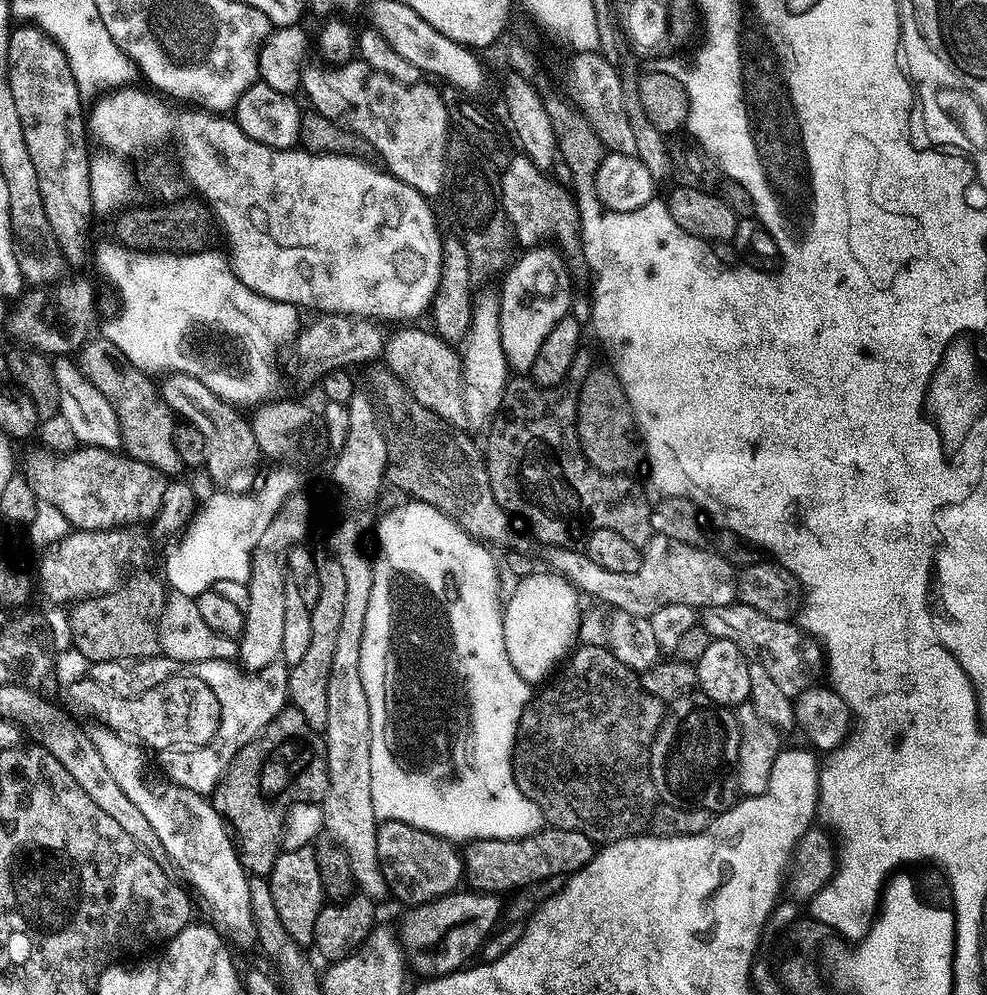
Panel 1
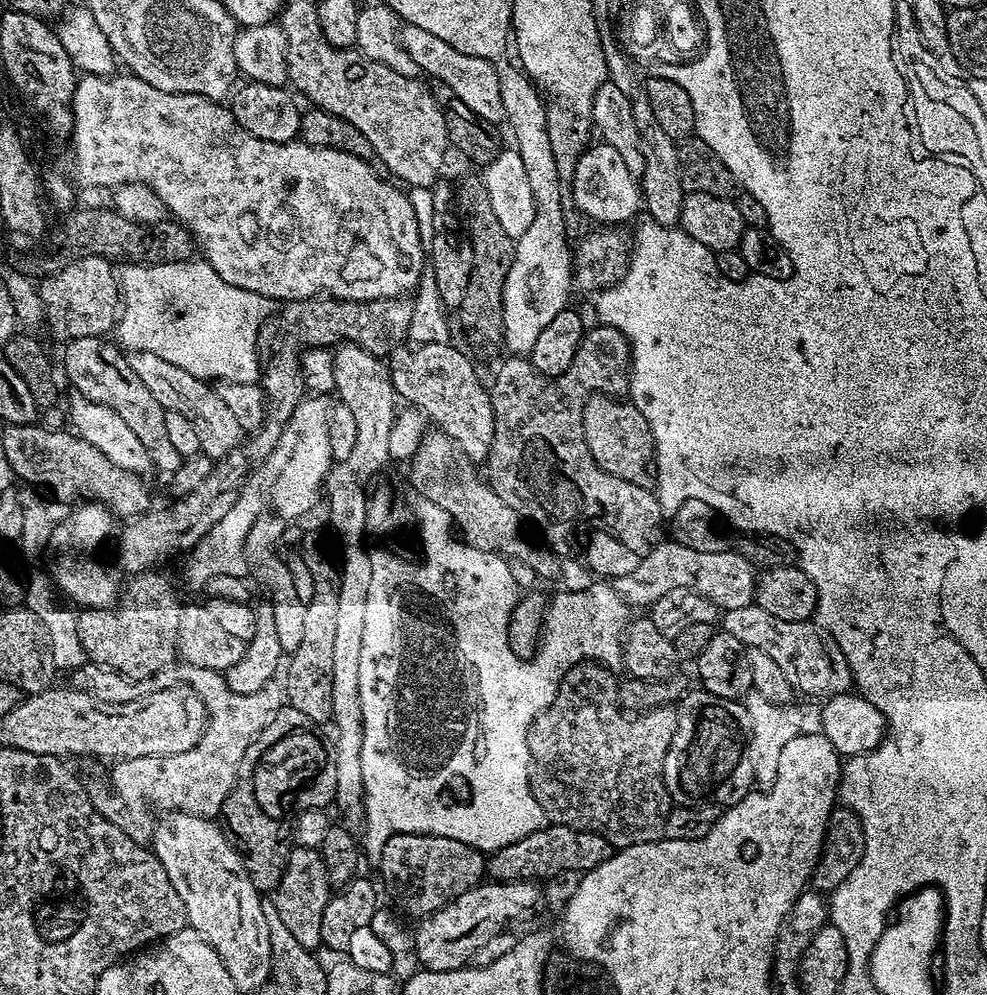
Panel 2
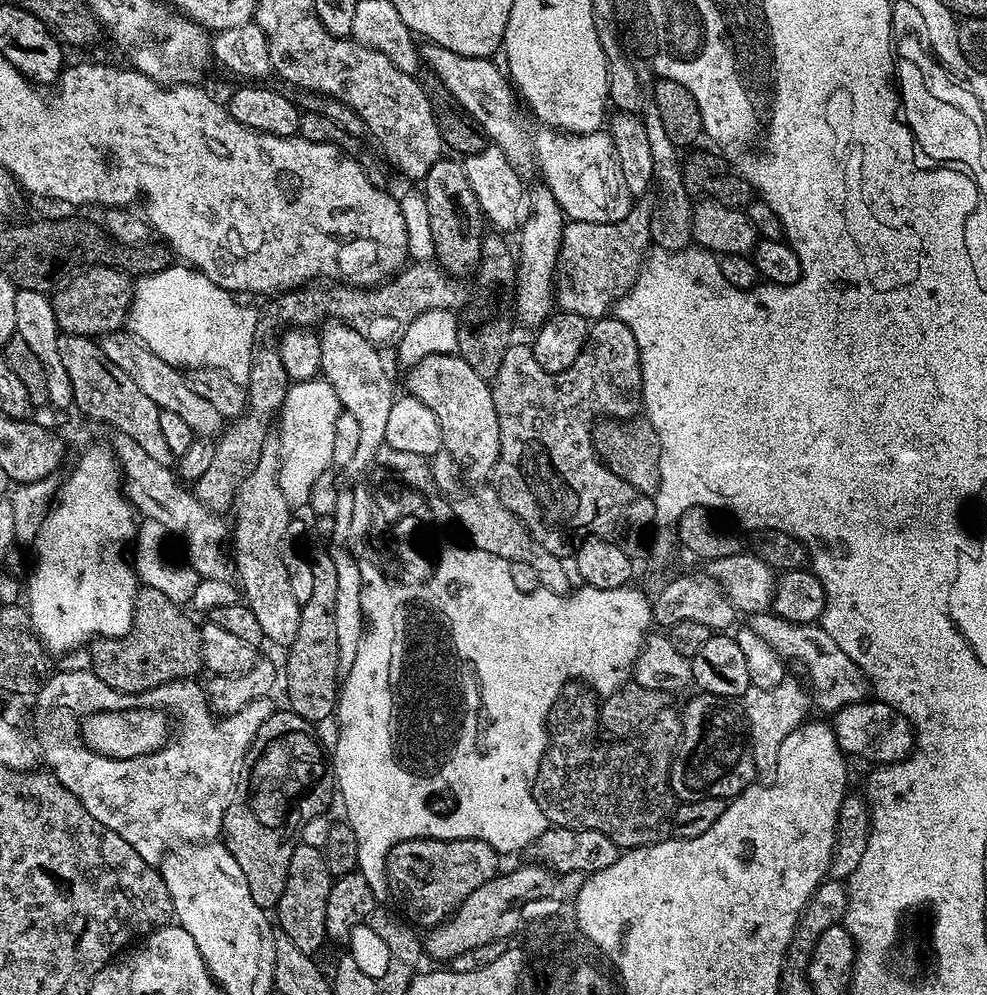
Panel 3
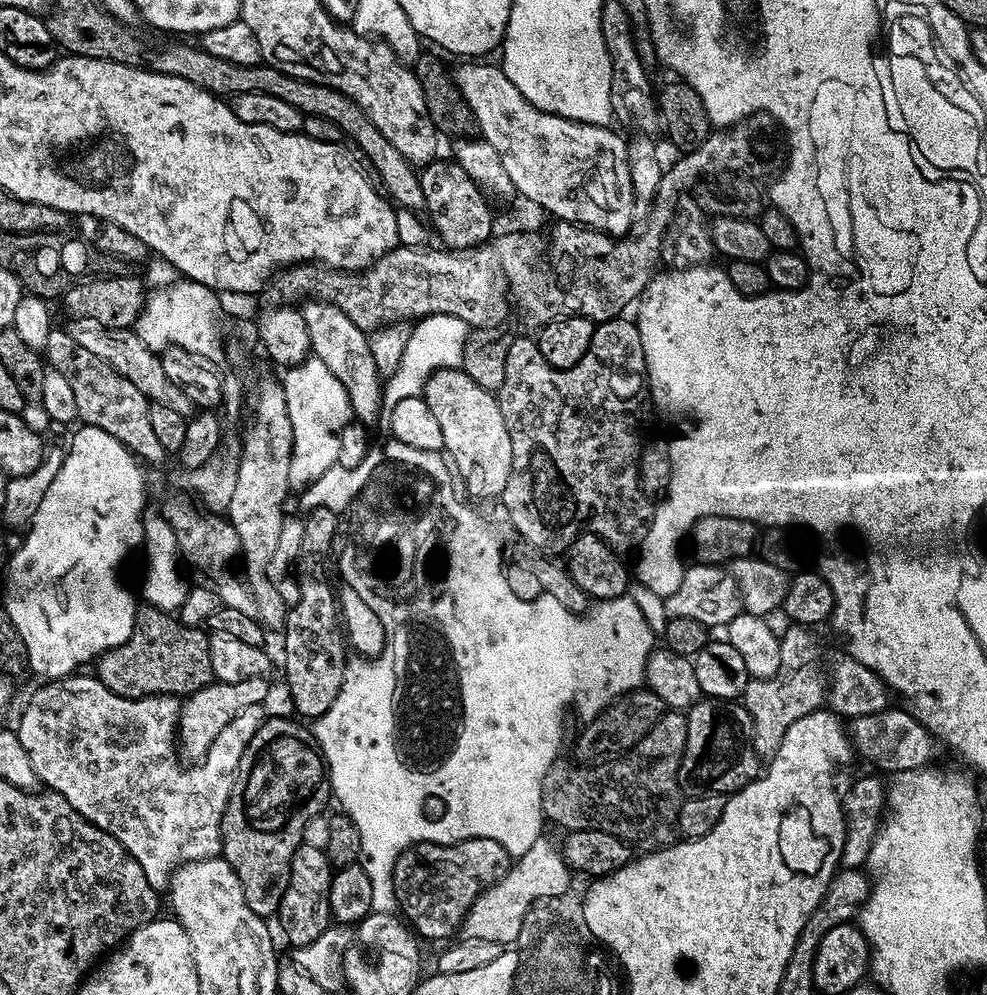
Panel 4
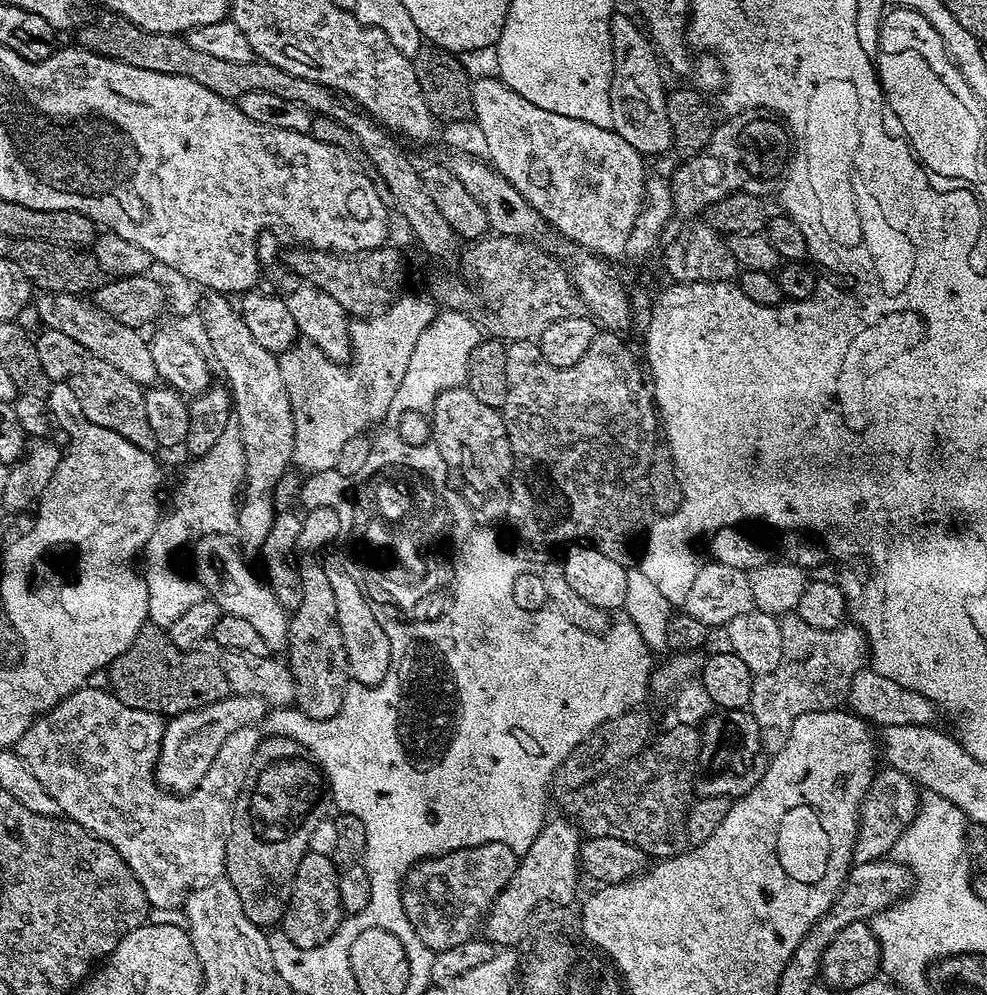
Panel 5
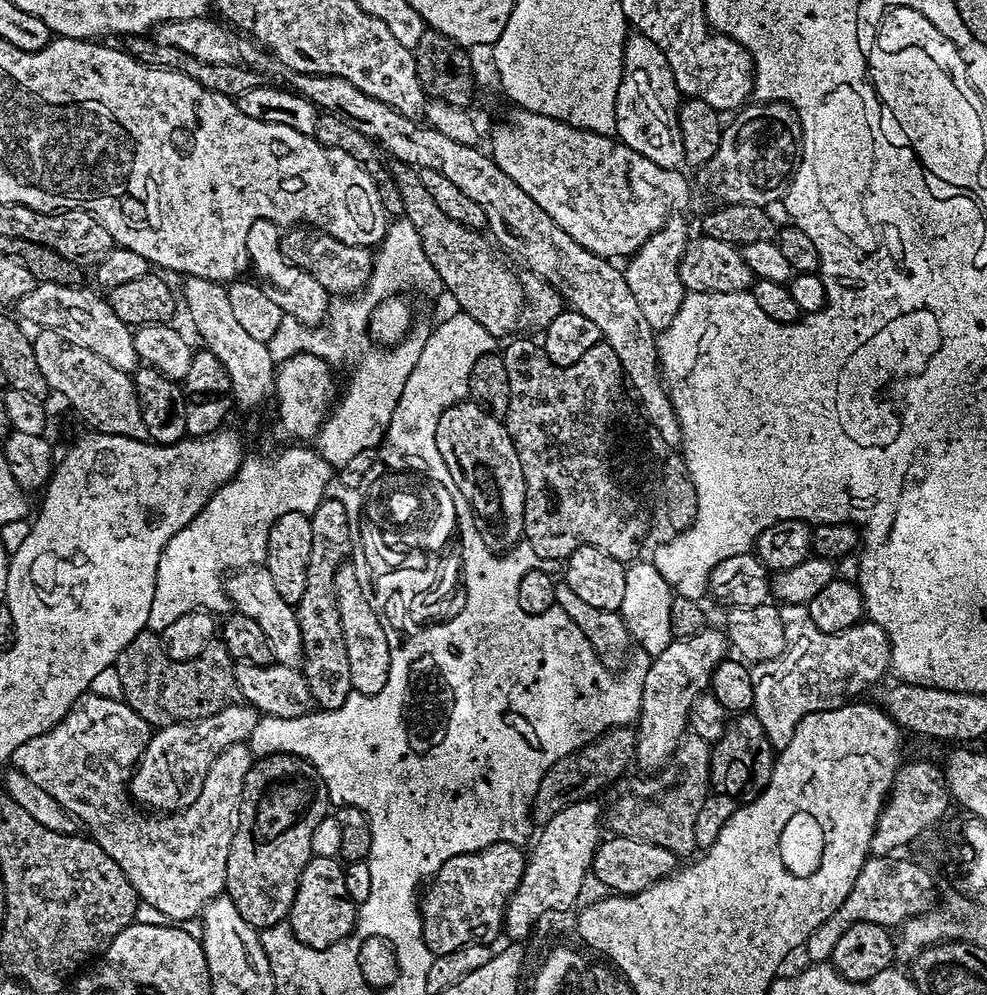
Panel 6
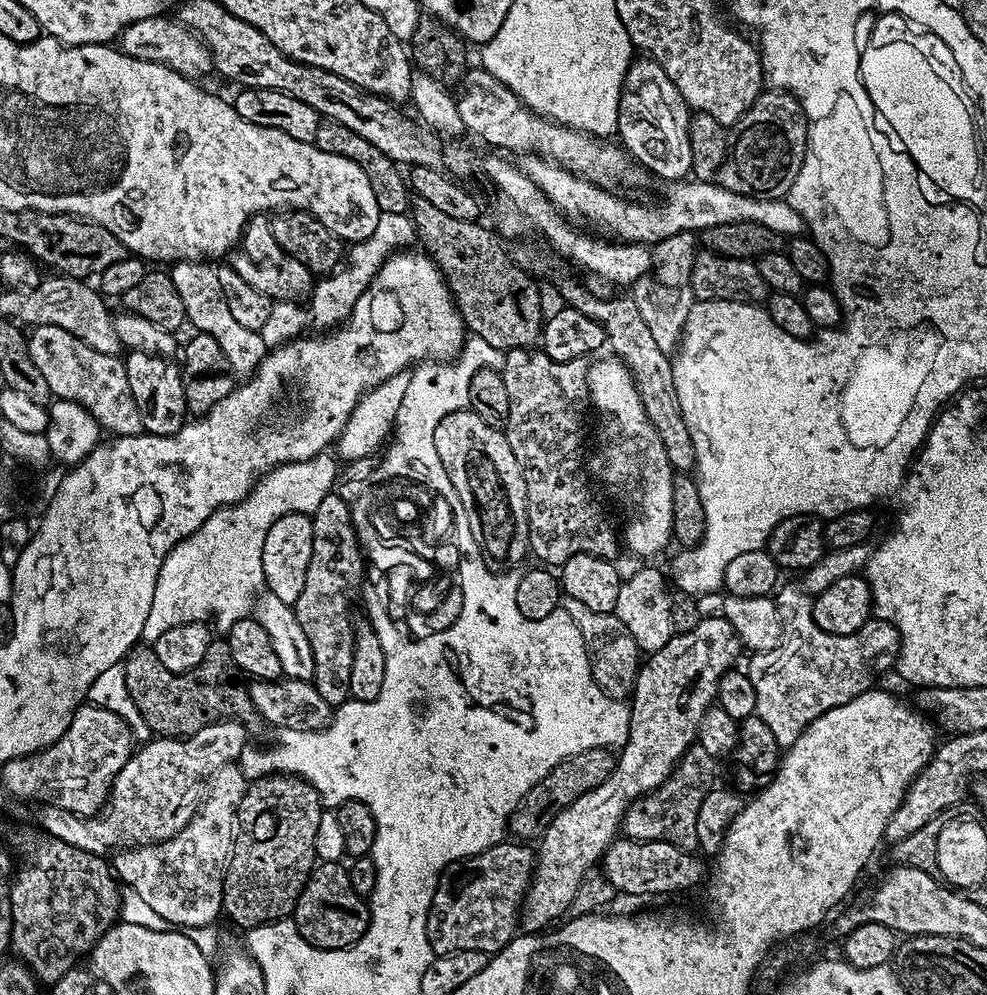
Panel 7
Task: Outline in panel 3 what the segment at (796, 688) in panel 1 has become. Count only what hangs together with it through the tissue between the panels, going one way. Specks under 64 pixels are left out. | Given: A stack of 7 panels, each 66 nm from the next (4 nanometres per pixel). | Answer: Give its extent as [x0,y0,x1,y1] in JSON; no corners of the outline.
[750,612,870,714]

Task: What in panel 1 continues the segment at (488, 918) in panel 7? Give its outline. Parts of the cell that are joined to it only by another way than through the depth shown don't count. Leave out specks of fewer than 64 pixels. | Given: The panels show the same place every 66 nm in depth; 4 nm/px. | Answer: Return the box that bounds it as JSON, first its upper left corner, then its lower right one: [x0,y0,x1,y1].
[376,820,465,906]

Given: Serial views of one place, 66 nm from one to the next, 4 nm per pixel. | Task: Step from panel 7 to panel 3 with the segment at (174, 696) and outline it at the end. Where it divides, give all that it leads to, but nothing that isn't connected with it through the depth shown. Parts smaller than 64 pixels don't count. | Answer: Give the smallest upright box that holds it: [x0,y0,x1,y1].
[90,587,201,692]

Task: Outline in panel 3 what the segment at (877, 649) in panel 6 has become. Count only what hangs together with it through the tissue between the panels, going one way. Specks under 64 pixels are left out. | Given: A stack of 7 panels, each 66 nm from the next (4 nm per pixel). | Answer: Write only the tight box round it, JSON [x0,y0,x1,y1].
[742,678,809,782]

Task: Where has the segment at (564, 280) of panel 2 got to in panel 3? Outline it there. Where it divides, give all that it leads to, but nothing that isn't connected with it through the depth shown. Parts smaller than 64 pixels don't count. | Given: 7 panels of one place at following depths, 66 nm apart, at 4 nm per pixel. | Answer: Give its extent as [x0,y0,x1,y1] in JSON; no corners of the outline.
[516,184,566,328]

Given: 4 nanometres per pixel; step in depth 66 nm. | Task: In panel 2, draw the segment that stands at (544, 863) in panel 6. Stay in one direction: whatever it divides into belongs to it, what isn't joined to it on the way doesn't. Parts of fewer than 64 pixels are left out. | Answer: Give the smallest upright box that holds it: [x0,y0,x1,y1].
[411,880,542,972]

